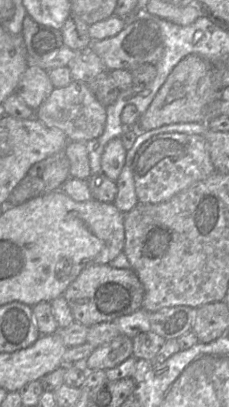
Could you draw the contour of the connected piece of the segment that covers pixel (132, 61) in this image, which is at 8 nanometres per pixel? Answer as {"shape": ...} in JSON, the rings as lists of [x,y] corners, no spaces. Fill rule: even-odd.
{"shape":[[[147,19],[128,22],[115,36],[92,41],[90,47],[101,58],[106,71],[131,71],[145,63],[155,65],[163,54],[159,26]]]}

